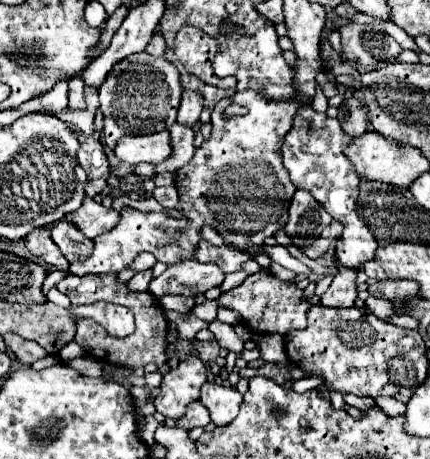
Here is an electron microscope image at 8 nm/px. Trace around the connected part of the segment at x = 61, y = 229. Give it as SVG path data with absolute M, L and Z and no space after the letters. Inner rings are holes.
M56 222L56 226L50 232L54 244L60 248L60 252L64 254L64 258L68 262L76 262L76 260L84 260L92 254L92 240L86 238L80 230L76 230L72 224L68 222Z

